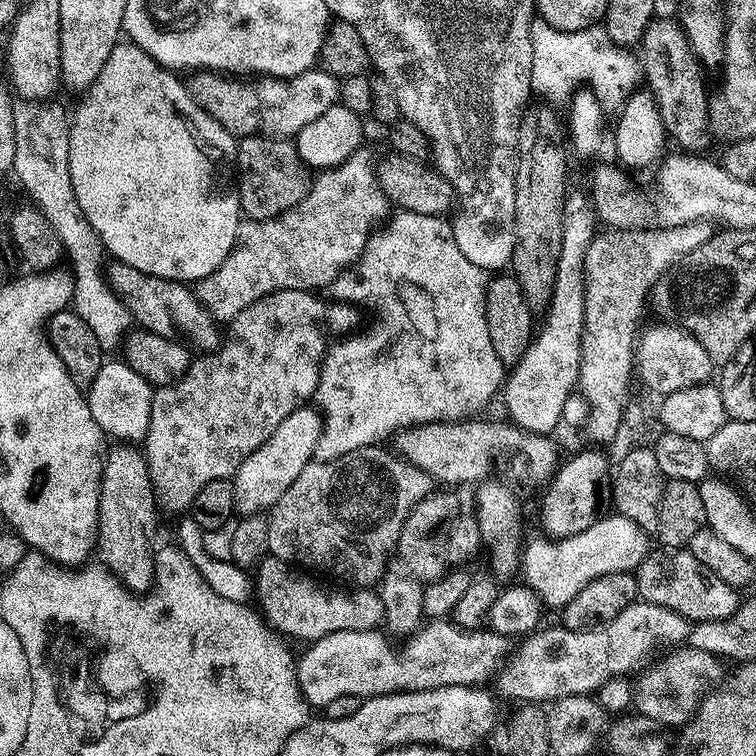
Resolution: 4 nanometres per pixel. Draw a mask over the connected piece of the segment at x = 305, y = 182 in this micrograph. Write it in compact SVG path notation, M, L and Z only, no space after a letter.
M262 135L243 137L236 146L235 167L238 169L240 210L249 220L269 220L282 214L290 206L298 206L298 202L306 198L310 187L310 169L298 154L295 143L288 138L269 138Z

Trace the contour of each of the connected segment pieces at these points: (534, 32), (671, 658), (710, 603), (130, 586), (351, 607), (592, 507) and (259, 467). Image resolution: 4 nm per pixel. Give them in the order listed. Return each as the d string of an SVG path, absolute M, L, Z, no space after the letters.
M536 18L530 26L530 42L532 43L532 91L537 97L541 96L544 99L541 101L548 102L551 96L556 95L568 98L577 90L587 86L601 102L607 101L607 96L613 96L617 102L620 102L637 91L641 83L642 71L637 57L635 55L632 57L627 47L618 46L603 26L583 28L577 32L563 32L547 24L545 20Z
M687 646L677 647L661 656L664 657L657 664L649 663L639 673L640 681L634 684L634 708L666 729L676 730L691 720L701 700L721 683L721 661L714 654L706 654L706 650Z
M687 547L664 548L659 551L649 551L648 557L641 562L639 568L635 569L634 575L639 599L650 602L654 606L666 606L666 610L674 610L689 622L725 620L730 614L734 614L734 610L741 601L737 589L726 586L726 582L722 582L722 578L718 578L718 574L706 570L706 566L702 566L702 562L698 562L698 558L694 558L694 554L688 551Z
M128 442L113 443L113 448L107 449L103 457L104 469L100 475L100 505L98 506L98 552L104 555L103 563L109 571L115 573L120 581L130 592L135 594L145 593L151 588L155 574L155 562L153 560L154 548L148 545L152 535L156 532L156 512L158 513L158 501L156 491L152 488L152 479L148 462L144 458L143 451L139 447Z
M271 554L265 555L258 571L258 600L260 596L261 604L259 607L268 624L285 637L298 636L303 642L311 642L338 630L370 632L385 623L385 605L379 591L356 590L353 591L356 592L353 596L347 596L342 589L327 588L316 581L319 579L315 575L305 574Z
M600 450L580 452L563 461L552 481L543 489L544 501L540 504L540 524L547 535L554 540L565 540L574 534L582 534L598 519L596 507L600 504L600 483L604 475L609 475L610 465L607 455Z
M305 406L294 410L250 458L238 466L236 475L231 477L234 486L234 506L236 512L241 517L255 516L257 514L267 513L290 490L290 482L302 474L302 470L316 455L316 443L320 440L320 430L322 427L322 418L317 409L312 406Z

